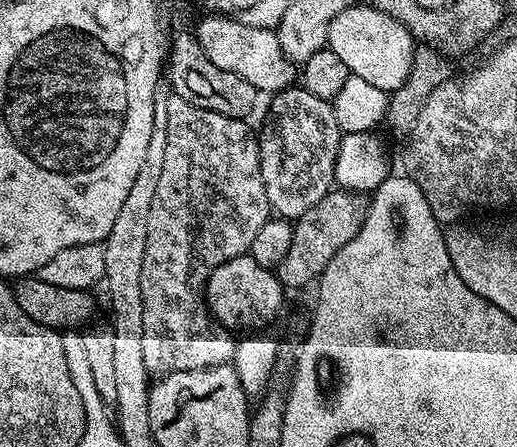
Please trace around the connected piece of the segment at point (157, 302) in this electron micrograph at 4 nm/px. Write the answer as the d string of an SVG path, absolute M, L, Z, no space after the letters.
M176 94L169 96L167 107L164 170L152 200L147 247L140 272L144 363L154 377L219 367L233 360L235 336L210 314L206 305L206 282L217 266L247 254L256 233L272 218L261 176L259 136L250 132L249 122L200 109Z

